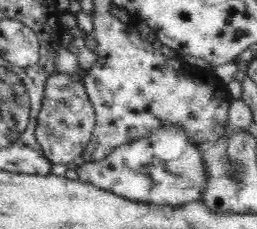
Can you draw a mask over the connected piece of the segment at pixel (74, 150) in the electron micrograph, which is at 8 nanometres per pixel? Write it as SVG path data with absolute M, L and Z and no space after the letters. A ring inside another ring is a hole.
M78 69L72 74L53 72L46 83L44 103L38 114L36 137L53 165L70 164L83 156L84 148L90 142L95 124L95 109L86 95Z

